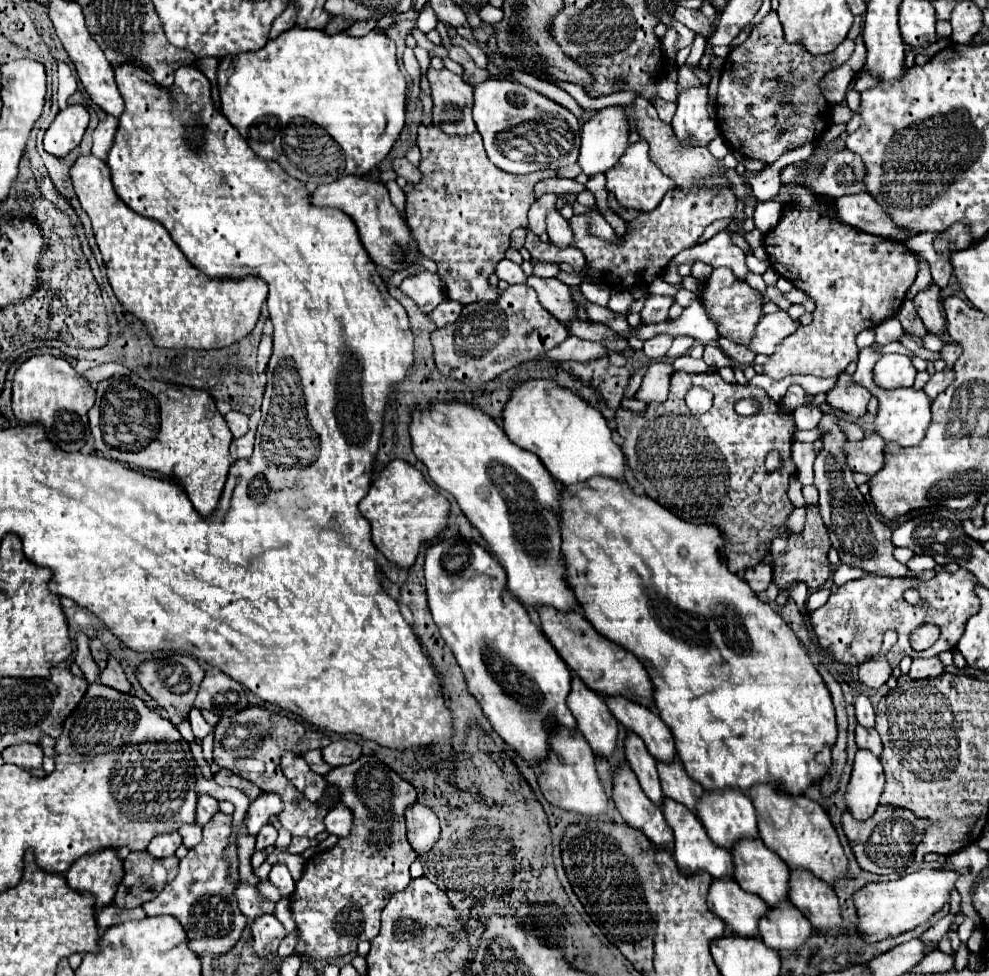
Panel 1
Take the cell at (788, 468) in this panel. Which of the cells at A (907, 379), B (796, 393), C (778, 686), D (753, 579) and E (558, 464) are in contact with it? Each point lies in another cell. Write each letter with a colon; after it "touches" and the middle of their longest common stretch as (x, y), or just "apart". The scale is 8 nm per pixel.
A: apart
B: touches (784, 408)
C: touches (695, 524)
D: touches (754, 566)
E: touches (623, 454)

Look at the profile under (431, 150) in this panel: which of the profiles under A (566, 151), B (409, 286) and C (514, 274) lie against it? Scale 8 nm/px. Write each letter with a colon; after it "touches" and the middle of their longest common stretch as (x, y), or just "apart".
A: touches (498, 166)
B: touches (443, 284)
C: touches (497, 263)

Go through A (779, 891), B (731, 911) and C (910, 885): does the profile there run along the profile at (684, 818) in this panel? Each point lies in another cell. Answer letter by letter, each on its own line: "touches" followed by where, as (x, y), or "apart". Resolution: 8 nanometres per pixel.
A: touches (732, 863)
B: touches (722, 877)
C: apart

